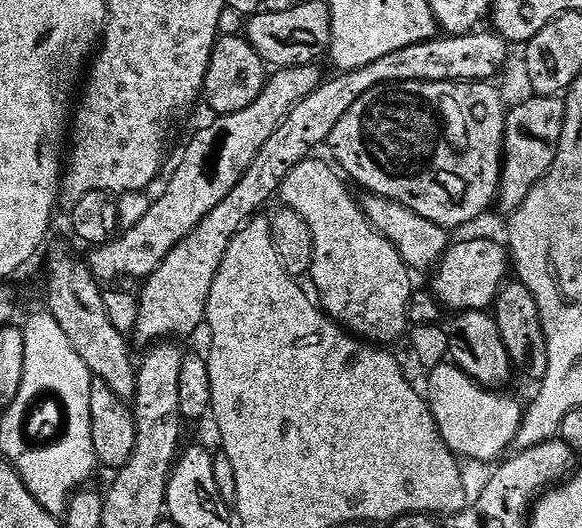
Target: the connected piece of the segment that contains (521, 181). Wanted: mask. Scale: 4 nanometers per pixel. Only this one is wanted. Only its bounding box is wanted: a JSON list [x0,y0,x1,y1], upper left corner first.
[496,96,566,216]

